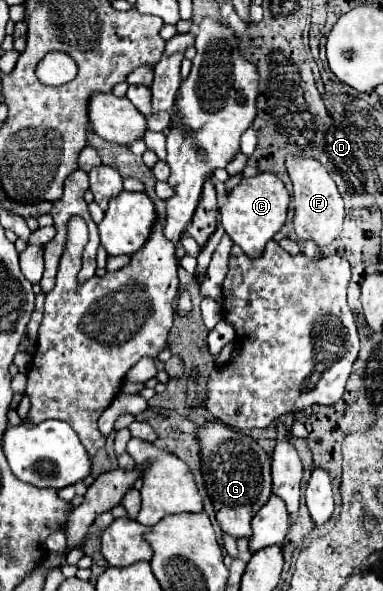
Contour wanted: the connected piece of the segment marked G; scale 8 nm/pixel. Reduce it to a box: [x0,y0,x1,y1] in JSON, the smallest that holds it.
[197,422,271,538]

